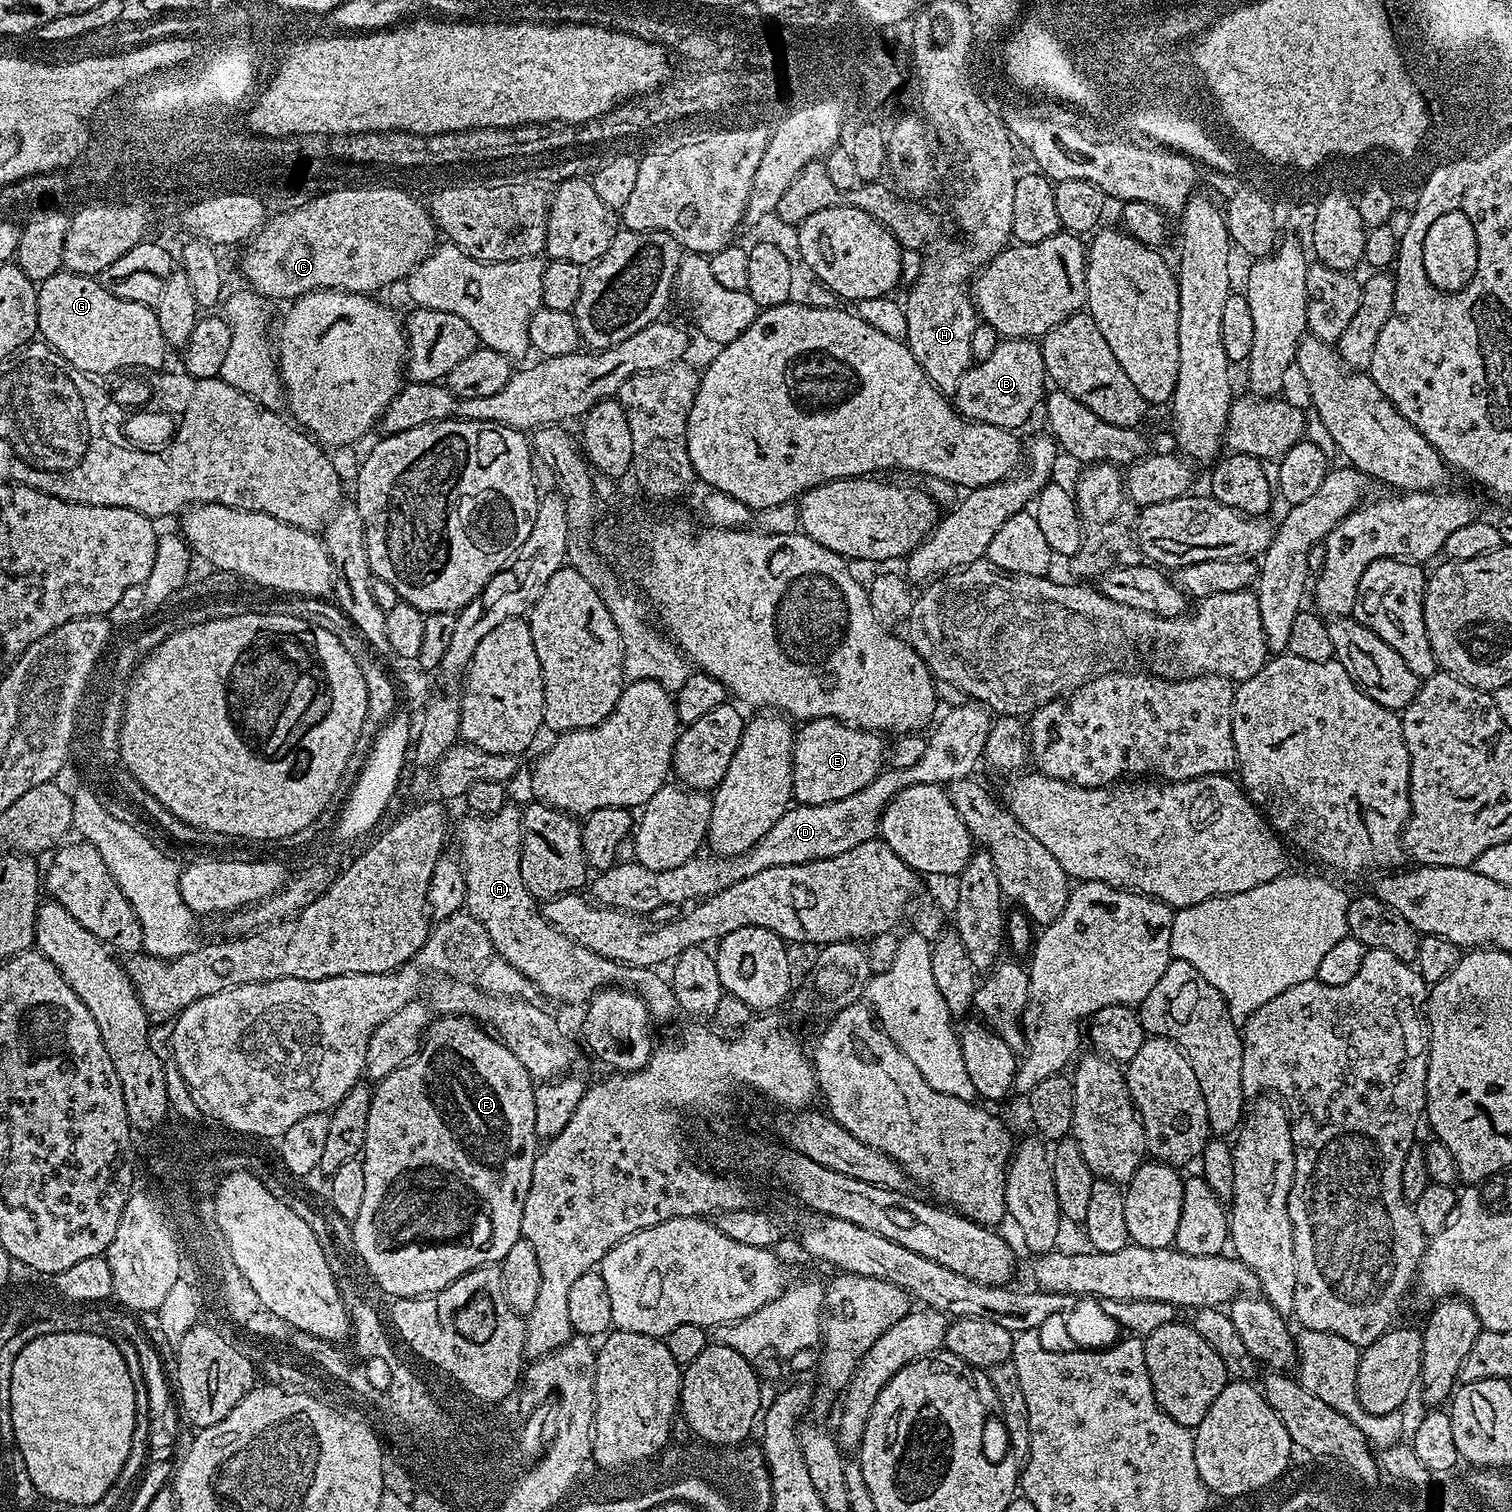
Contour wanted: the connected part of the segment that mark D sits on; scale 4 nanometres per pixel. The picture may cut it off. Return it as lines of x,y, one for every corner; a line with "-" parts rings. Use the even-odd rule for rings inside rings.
979,702
964,703
968,704
960,704
957,708
950,709
944,717
939,717
940,725
938,720
931,729
933,732
932,736
927,737
926,751
919,762
914,762
914,766
883,769
869,786
864,786
862,790
836,803
816,807
789,807
782,818
748,852
740,852
734,856
700,854
688,859
681,866
662,871
652,871
635,860
618,862
597,875
599,877
592,886
592,892
590,891
591,897
605,907
614,907
640,916
644,913
644,916
648,916
659,906
683,905
713,896
714,893
728,889
735,882
750,878
761,870
825,860
836,857
864,841
875,839
885,806
902,789
918,784
947,786
958,778
977,771
976,763
981,763
994,716

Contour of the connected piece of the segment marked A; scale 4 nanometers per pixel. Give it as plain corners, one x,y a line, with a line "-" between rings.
512,802
505,803
502,810
493,816
465,815
465,820
457,826
460,835
459,859
466,869
467,901
466,910
479,924
483,924
486,934
490,934
493,953
499,959
505,960
517,973
520,972
541,992
552,1000
565,1000
568,1004
583,1005
597,991
598,986
604,986
608,979
618,971
617,965
601,956
592,956
592,980
580,981
580,964
576,961
577,945
567,936
563,936
557,928
552,927
544,919
544,913
538,907
538,902
526,890
520,873
520,817
521,809
515,808

